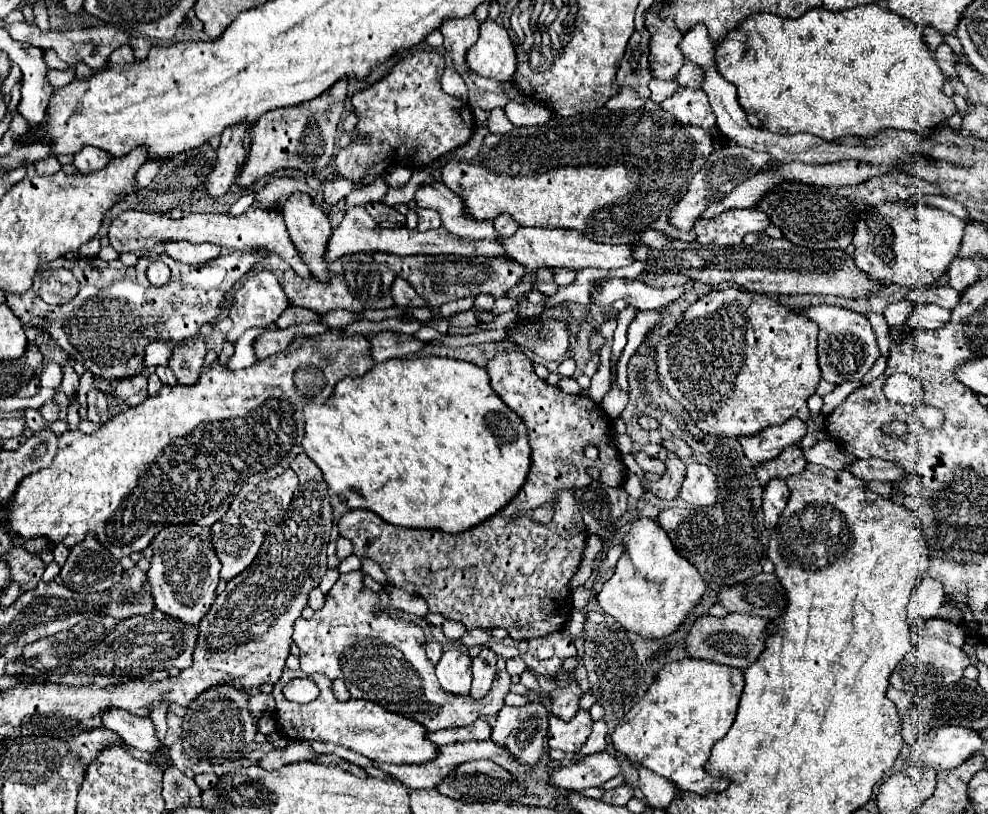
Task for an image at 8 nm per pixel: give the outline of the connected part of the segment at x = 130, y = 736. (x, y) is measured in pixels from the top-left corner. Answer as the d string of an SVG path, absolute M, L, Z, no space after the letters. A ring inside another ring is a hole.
M106 711L104 727L118 733L126 745L140 749L144 753L156 753L162 743L156 737L156 729L150 719L138 719L126 711Z

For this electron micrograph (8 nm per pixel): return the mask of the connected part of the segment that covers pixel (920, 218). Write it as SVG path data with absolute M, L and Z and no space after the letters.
M906 201L882 203L874 209L864 211L864 217L856 221L854 237L852 237L852 245L856 249L854 251L856 267L860 271L864 271L866 275L870 275L872 279L882 281L884 285L898 283L898 285L906 285L906 287L930 287L948 271L954 255L960 249L964 227L966 227L966 223L962 219L958 219L952 213L946 213L942 209L930 207L924 201L920 201L916 205L908 205Z

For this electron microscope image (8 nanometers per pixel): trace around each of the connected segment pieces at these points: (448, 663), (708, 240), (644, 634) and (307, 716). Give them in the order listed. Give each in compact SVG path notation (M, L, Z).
M452 645L436 663L436 677L446 693L468 695L472 685L472 659L460 647Z
M724 211L718 215L718 219L706 221L698 219L694 225L694 231L698 235L700 245L722 245L732 247L742 243L746 233L762 233L770 225L770 219L764 211Z
M652 519L634 521L624 543L628 549L616 563L616 573L596 595L598 605L626 631L632 631L642 639L668 637L678 631L684 619L698 605L706 591L706 583L698 569L674 551L668 535Z
M284 667L280 681L272 689L272 695L276 699L276 717L278 717L276 725L284 731L284 735L288 739L330 741L330 743L348 747L368 759L374 759L380 763L394 763L394 765L426 763L436 755L438 747L434 747L434 743L426 743L426 739L424 739L426 731L422 731L422 727L418 727L418 723L414 723L412 719L406 719L402 715L394 715L394 713L378 707L372 701L364 701L364 699L348 699L346 703L336 701L330 679L326 679L324 675L314 673L308 677L320 689L320 695L314 701L310 701L306 705L284 701L282 687L288 683L288 679L294 679L294 677L298 677L298 671L290 671L288 667Z

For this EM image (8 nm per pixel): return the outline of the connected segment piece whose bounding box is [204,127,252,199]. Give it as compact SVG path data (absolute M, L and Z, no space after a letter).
M230 127L230 131L222 133L220 147L216 149L216 163L210 175L206 177L206 195L212 199L220 199L228 187L236 181L238 167L244 163L246 151L242 147L244 135L250 133L252 127Z

